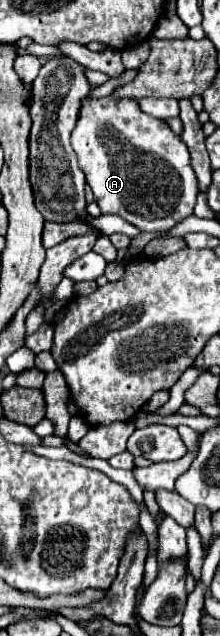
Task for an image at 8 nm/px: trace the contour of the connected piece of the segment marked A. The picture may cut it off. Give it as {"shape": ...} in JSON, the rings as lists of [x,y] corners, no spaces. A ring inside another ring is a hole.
{"shape":[[[84,99],[70,143],[102,213],[120,215],[142,231],[168,231],[192,215],[198,179],[190,165],[188,147],[172,133],[166,121],[152,119],[136,101]],[[108,131],[120,137],[116,151],[112,151]]]}

